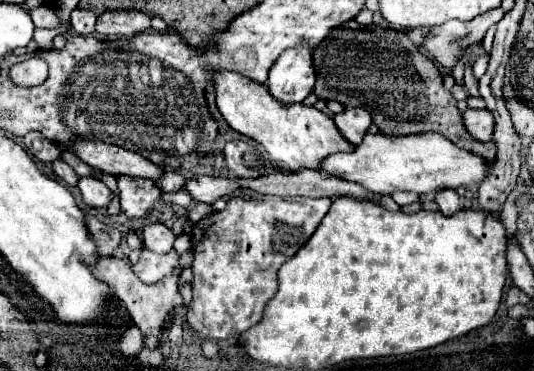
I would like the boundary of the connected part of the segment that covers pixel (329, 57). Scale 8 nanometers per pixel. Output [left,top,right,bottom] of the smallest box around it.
[313,20,495,160]

